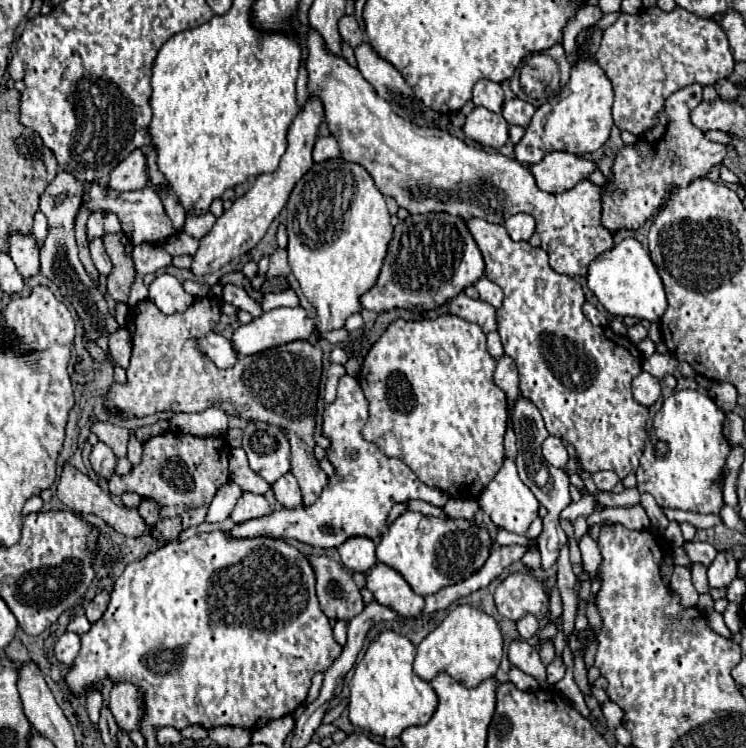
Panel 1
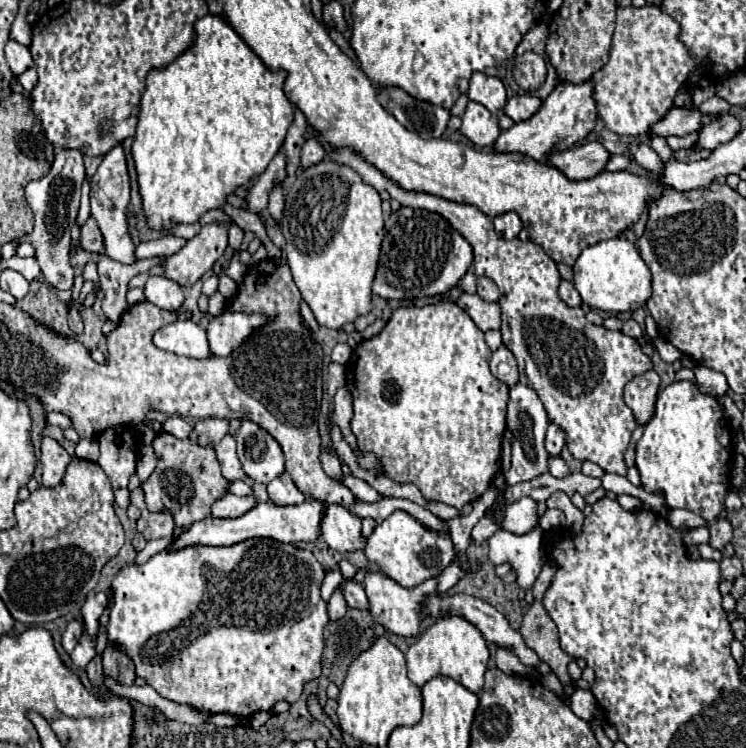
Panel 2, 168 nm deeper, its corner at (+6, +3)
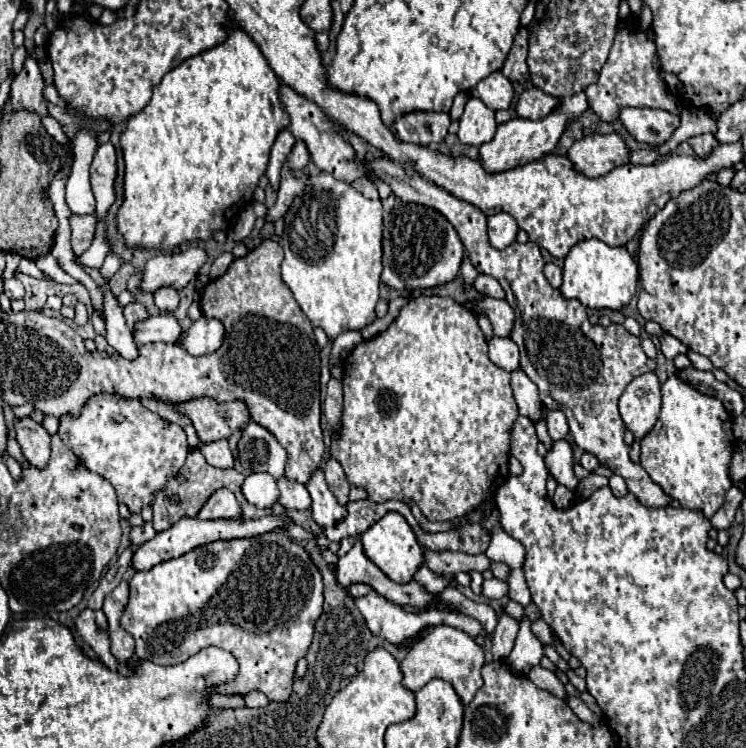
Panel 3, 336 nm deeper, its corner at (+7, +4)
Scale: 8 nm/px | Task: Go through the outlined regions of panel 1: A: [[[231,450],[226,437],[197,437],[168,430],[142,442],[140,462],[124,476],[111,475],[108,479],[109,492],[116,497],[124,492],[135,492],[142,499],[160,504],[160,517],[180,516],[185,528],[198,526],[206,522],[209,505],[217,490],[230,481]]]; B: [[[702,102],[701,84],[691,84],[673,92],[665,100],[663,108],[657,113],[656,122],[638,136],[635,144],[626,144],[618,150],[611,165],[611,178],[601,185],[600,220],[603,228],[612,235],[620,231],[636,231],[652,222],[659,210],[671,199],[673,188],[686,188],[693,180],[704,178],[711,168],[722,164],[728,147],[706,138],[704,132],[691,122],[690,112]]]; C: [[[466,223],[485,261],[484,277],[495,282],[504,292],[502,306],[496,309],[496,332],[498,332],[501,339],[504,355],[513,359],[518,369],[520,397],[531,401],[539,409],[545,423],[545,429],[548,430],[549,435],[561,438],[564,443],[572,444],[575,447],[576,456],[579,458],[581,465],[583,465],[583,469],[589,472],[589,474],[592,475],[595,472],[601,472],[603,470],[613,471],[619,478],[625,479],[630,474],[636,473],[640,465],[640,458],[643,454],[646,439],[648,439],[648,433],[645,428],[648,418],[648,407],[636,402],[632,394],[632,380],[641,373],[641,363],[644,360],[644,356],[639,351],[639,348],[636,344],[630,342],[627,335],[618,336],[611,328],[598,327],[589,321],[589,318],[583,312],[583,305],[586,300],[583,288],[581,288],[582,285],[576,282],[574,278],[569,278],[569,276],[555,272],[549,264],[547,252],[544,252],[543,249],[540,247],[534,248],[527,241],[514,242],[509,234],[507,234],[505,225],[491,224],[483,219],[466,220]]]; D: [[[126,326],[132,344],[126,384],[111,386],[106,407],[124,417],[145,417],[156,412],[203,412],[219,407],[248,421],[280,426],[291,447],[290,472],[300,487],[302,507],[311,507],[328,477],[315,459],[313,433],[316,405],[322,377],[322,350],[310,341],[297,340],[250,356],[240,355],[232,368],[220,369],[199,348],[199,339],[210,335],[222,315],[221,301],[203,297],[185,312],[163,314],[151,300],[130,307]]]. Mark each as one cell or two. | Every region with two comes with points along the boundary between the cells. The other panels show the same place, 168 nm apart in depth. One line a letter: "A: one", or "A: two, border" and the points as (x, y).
A: two, border (208, 505), (204, 504), (187, 509), (180, 517)
B: one
C: one
D: one

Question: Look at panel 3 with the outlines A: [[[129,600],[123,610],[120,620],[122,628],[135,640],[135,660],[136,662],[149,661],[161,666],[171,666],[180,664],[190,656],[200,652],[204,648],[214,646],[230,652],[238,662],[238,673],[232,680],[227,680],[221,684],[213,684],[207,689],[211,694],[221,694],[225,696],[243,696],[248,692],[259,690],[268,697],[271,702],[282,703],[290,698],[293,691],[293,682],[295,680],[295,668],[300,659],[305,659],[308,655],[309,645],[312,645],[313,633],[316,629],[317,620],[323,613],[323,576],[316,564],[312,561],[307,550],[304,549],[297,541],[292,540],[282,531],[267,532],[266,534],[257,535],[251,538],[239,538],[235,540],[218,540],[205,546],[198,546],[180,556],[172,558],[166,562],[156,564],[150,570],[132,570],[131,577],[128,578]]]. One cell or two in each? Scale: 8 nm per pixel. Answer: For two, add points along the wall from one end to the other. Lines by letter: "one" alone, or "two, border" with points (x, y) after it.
A: one

